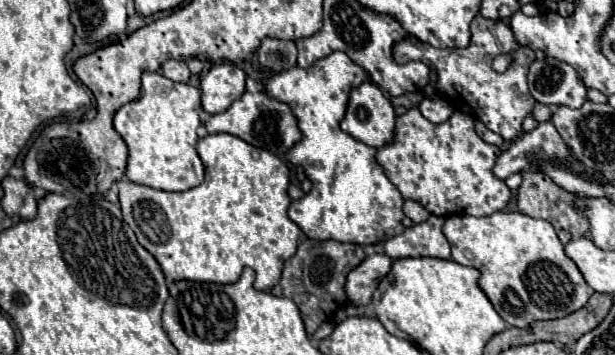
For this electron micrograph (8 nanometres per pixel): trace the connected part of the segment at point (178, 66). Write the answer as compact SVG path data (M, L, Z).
M165 60L161 74L173 82L189 82L189 68L181 60Z

